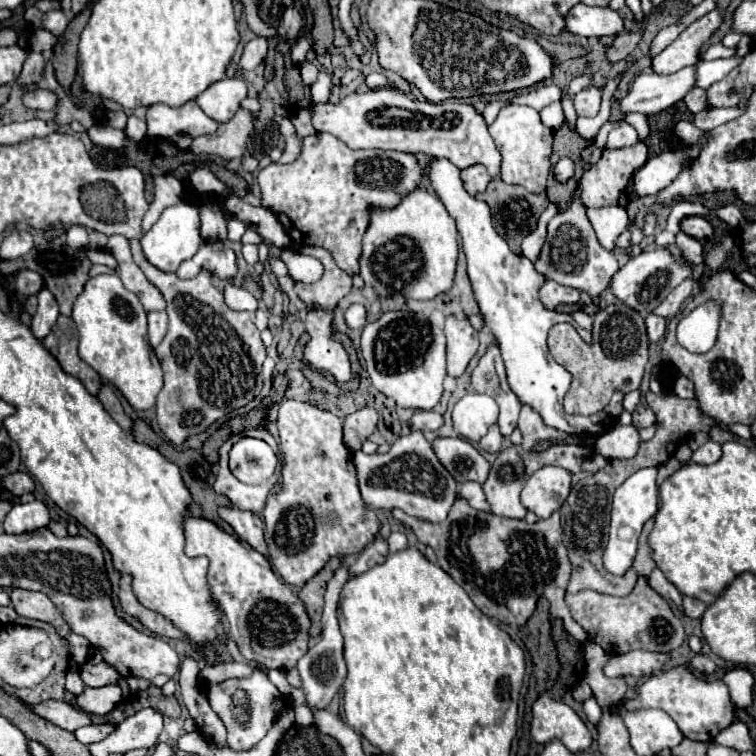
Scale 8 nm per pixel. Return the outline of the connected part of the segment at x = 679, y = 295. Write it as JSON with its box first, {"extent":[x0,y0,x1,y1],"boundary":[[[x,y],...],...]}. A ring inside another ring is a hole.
{"extent":[652,279,694,319],"boundary":[[[692,279],[682,281],[682,283],[680,283],[652,313],[654,313],[654,315],[660,315],[660,317],[664,317],[664,319],[674,317],[674,315],[680,311],[682,303],[692,295],[692,285],[694,285]]]}

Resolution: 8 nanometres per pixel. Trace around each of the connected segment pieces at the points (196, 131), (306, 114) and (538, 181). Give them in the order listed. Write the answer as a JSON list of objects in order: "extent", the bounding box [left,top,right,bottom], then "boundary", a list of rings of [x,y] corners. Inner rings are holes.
[{"extent":[146,101,218,137],"boundary":[[[188,101],[186,105],[176,109],[168,105],[150,105],[146,113],[146,123],[148,137],[172,137],[176,133],[200,137],[218,129],[218,123],[204,115],[196,101]]]},{"extent":[292,109,316,139],"boundary":[[[300,109],[300,111],[292,117],[292,123],[294,123],[296,135],[298,135],[300,139],[316,133],[314,127],[312,127],[312,121],[310,121],[310,109]]]},{"extent":[488,103,554,193],"boundary":[[[510,103],[500,109],[496,121],[488,125],[488,131],[502,155],[502,179],[512,185],[522,185],[530,193],[544,193],[552,167],[550,155],[554,131],[540,121],[538,111],[526,105]]]}]

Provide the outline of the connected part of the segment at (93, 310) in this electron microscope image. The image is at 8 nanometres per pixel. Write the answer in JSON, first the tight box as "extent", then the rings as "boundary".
{"extent":[72,273,162,411],"boundary":[[[110,273],[88,279],[82,295],[74,301],[72,319],[80,335],[80,357],[98,371],[102,379],[112,381],[134,411],[154,409],[156,395],[162,389],[162,369],[158,361],[152,361],[146,311],[140,299],[122,285],[120,277]]]}

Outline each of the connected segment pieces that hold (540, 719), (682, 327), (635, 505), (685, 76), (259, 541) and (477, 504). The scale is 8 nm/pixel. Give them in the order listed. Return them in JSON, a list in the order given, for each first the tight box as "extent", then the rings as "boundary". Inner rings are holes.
[{"extent":[530,693,592,751],"boundary":[[[542,693],[532,703],[530,735],[536,743],[548,743],[556,737],[570,751],[586,751],[592,743],[584,721],[568,705],[554,701],[548,693]]]},{"extent":[678,301,722,353],"boundary":[[[706,301],[678,323],[678,343],[690,353],[706,353],[714,347],[722,305]]]},{"extent":[604,467,658,575],"boundary":[[[646,467],[630,475],[612,497],[612,513],[610,513],[610,533],[608,543],[604,549],[604,567],[614,575],[626,573],[636,557],[638,537],[642,533],[644,523],[656,513],[658,509],[658,485],[656,485],[656,467]]]},{"extent":[620,65,696,115],"boundary":[[[696,65],[684,67],[674,75],[660,77],[654,73],[638,75],[624,99],[620,99],[622,113],[644,113],[654,115],[660,113],[674,103],[682,101],[688,91],[696,85]]]},{"extent":[218,507,268,557],"boundary":[[[220,507],[218,515],[236,531],[236,535],[250,543],[258,553],[262,553],[264,557],[268,557],[268,547],[264,541],[264,523],[258,515],[250,513],[250,511],[242,511],[242,509],[228,509],[228,507]]]},{"extent":[460,483,488,511],"boundary":[[[462,483],[460,485],[460,497],[466,499],[470,503],[470,507],[478,509],[478,511],[488,511],[488,503],[486,503],[486,495],[482,491],[482,485],[478,483]]]}]

